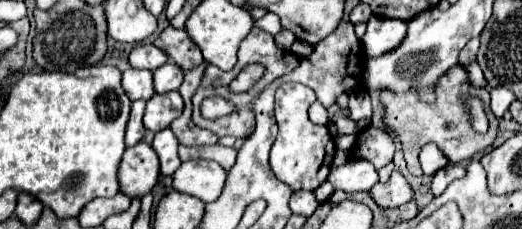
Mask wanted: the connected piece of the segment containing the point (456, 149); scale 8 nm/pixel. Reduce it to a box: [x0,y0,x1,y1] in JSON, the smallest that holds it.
[380,66,498,176]

